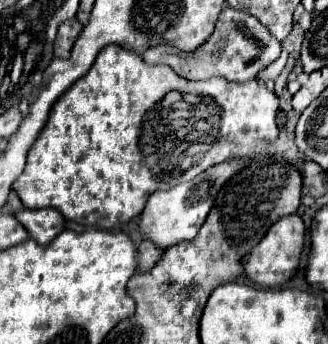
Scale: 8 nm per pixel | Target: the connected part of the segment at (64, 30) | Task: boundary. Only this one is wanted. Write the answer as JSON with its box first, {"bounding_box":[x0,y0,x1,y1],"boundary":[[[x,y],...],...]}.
{"bounding_box":[54,19,82,59],"boundary":[[[70,19],[70,21],[64,21],[60,27],[58,27],[58,37],[54,41],[54,55],[56,57],[62,57],[66,59],[70,55],[70,49],[76,41],[76,37],[80,35],[82,31],[82,23],[78,23],[76,19]]]}

